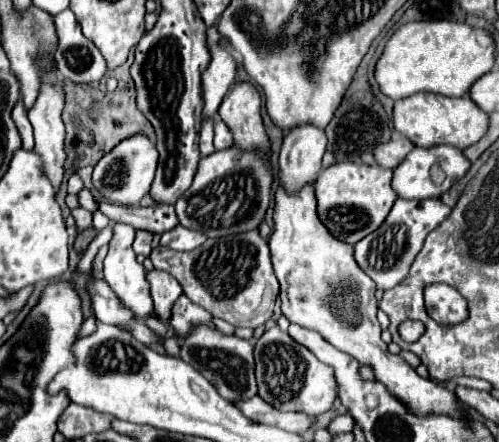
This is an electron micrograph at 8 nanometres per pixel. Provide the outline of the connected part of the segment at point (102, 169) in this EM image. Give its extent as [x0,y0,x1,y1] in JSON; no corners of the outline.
[93,134,157,206]

